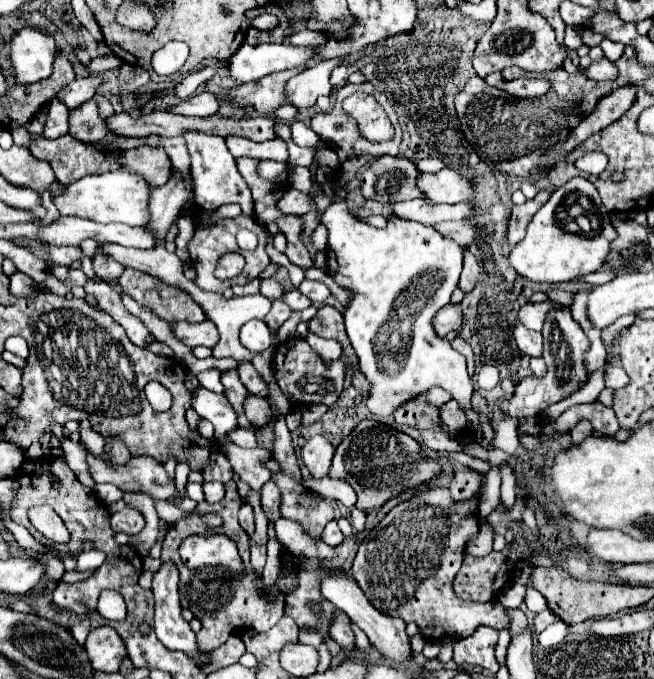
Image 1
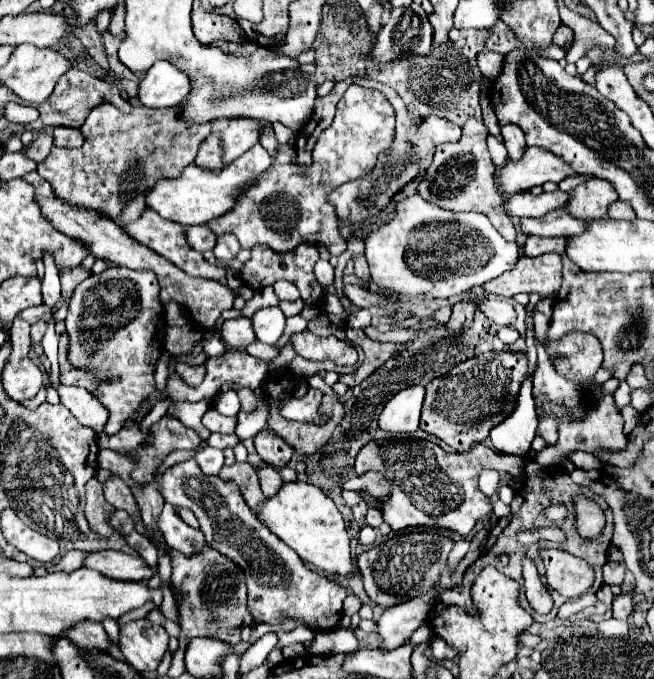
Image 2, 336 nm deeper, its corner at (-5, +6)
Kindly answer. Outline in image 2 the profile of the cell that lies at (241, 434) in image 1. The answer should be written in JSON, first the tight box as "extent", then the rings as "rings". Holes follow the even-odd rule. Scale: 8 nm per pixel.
{"extent":[207,433,239,449],"rings":[[[211,433],[211,437],[207,439],[207,443],[211,447],[217,447],[217,449],[227,449],[227,447],[235,447],[239,443],[239,437],[235,433],[231,435],[223,435],[223,433]]]}

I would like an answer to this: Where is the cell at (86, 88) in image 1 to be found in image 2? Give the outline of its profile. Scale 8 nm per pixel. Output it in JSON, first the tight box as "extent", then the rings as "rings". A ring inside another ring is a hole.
{"extent":[27,129,53,163],"rings":[[[45,129],[45,131],[37,133],[33,145],[27,147],[27,157],[31,157],[33,161],[41,163],[49,155],[51,147],[53,147],[53,131],[51,129]]]}

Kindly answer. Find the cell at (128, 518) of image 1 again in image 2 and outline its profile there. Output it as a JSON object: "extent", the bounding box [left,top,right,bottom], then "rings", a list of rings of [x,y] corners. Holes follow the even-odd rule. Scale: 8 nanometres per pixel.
{"extent":[157,503,205,555],"rings":[[[165,503],[163,513],[159,515],[157,527],[163,533],[163,537],[167,539],[165,543],[171,549],[177,549],[177,551],[181,551],[185,555],[193,555],[193,553],[201,551],[201,547],[205,543],[203,533],[199,529],[191,529],[189,525],[185,525],[179,519],[179,515],[175,513],[175,507],[169,505],[169,503]]]}

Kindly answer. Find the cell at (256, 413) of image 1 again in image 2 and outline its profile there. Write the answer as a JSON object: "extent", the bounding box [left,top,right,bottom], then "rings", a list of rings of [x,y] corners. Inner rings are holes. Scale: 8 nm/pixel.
{"extent":[255,427,293,467],"rings":[[[267,427],[255,435],[255,449],[259,457],[273,467],[285,467],[293,455],[293,449],[283,439],[277,439]]]}

